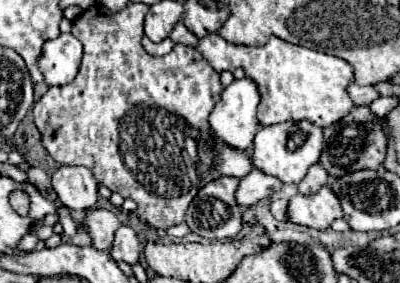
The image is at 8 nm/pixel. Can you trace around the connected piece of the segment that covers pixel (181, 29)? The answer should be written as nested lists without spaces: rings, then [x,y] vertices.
[[[180,20],[180,22],[176,22],[176,26],[174,26],[174,30],[170,32],[170,38],[174,40],[174,42],[180,42],[180,44],[184,44],[184,46],[196,46],[196,36],[184,26],[184,22]]]

